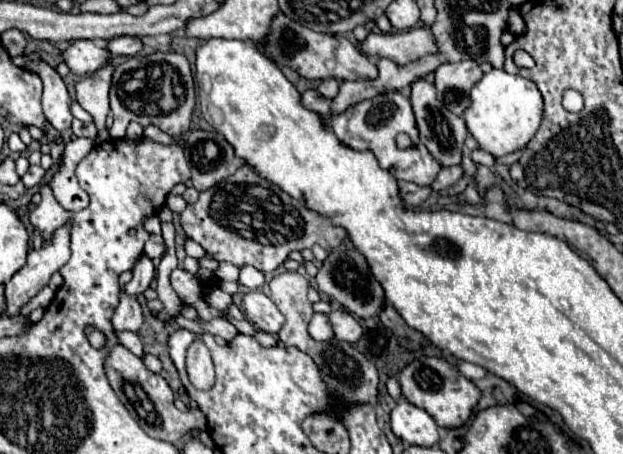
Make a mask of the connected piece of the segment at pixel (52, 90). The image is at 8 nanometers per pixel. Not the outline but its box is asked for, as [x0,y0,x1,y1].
[26,60,72,130]

